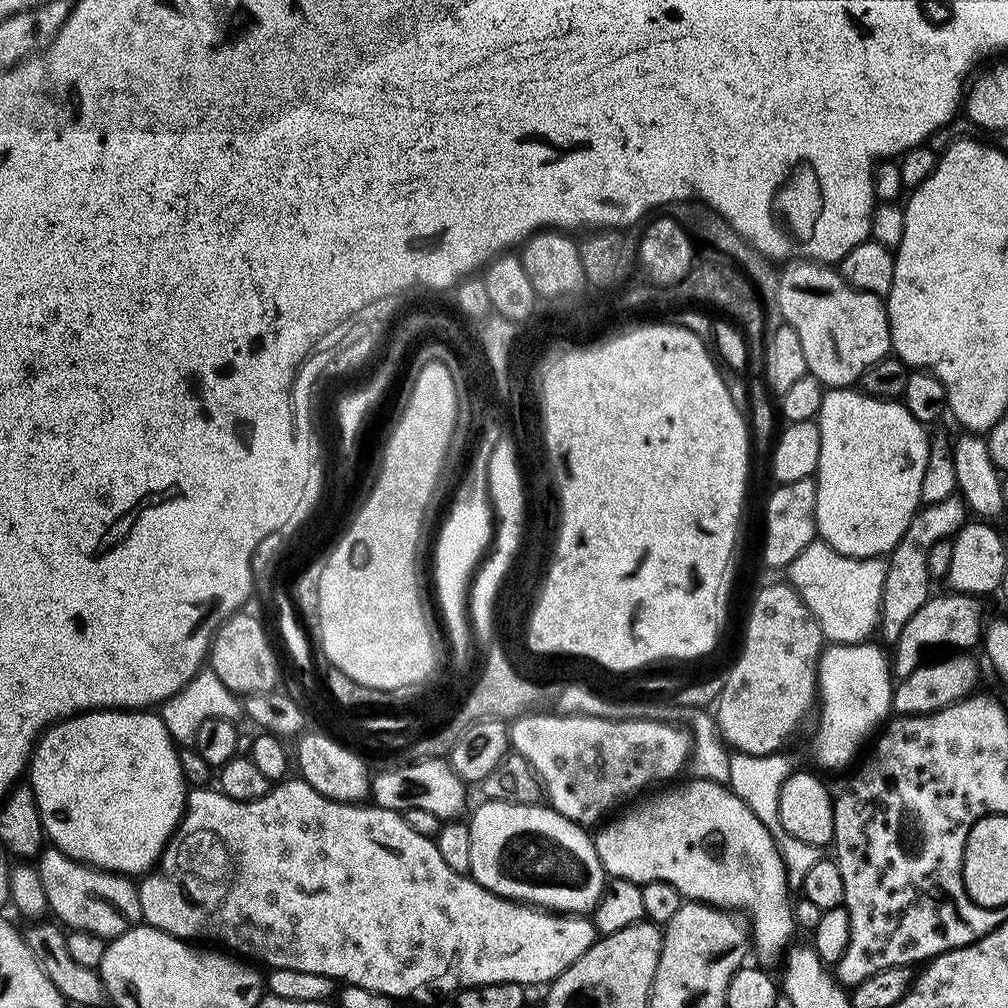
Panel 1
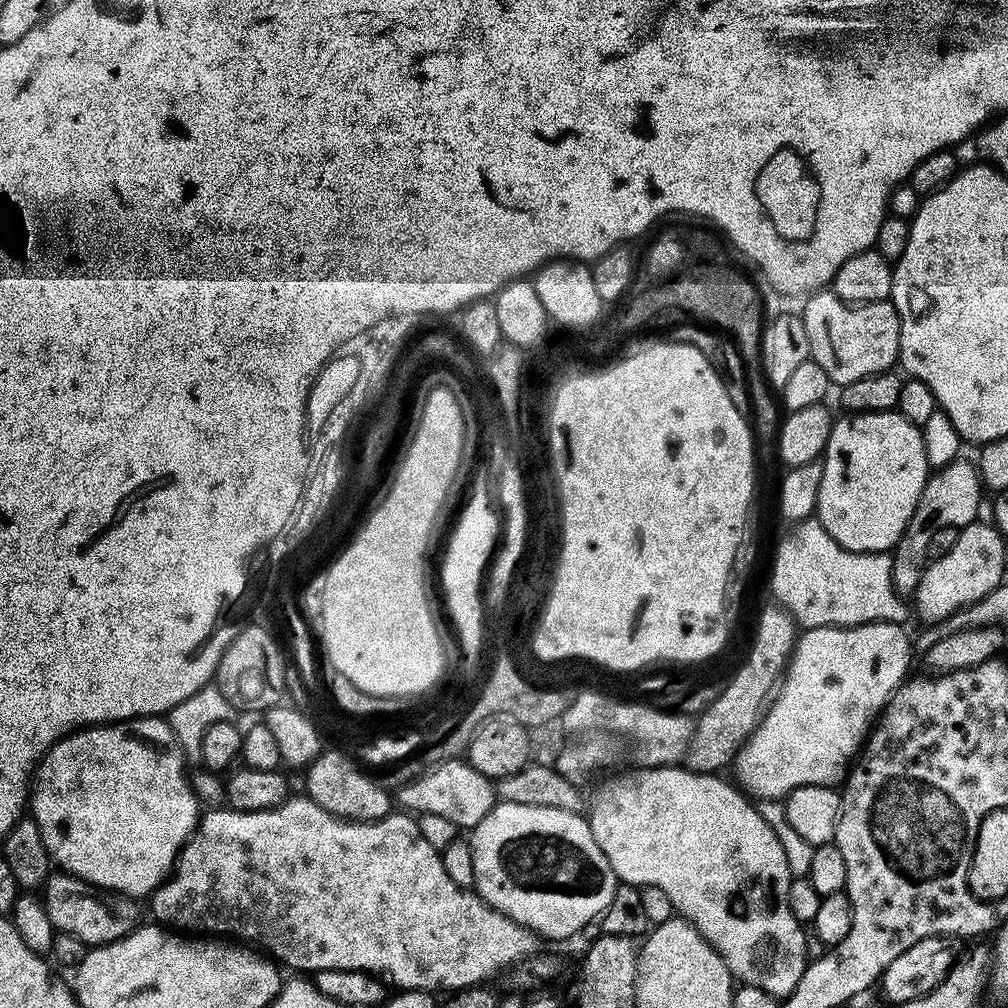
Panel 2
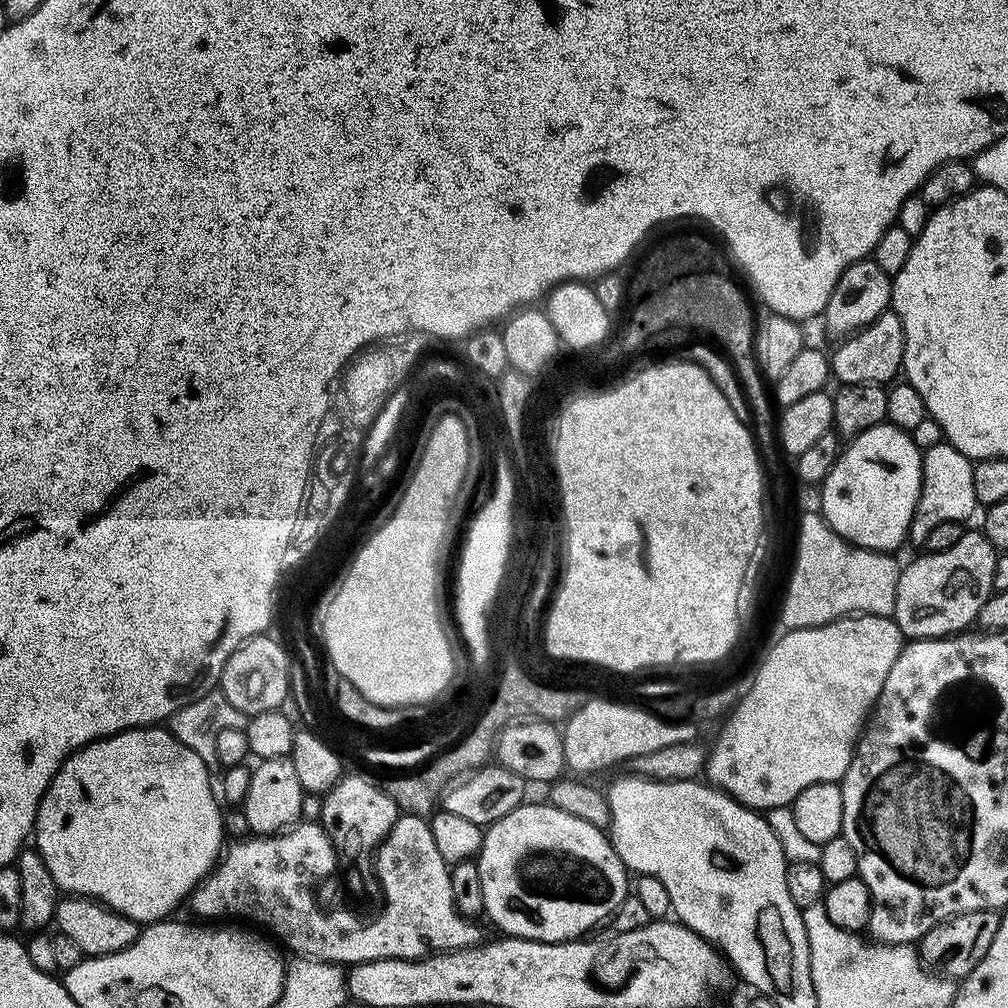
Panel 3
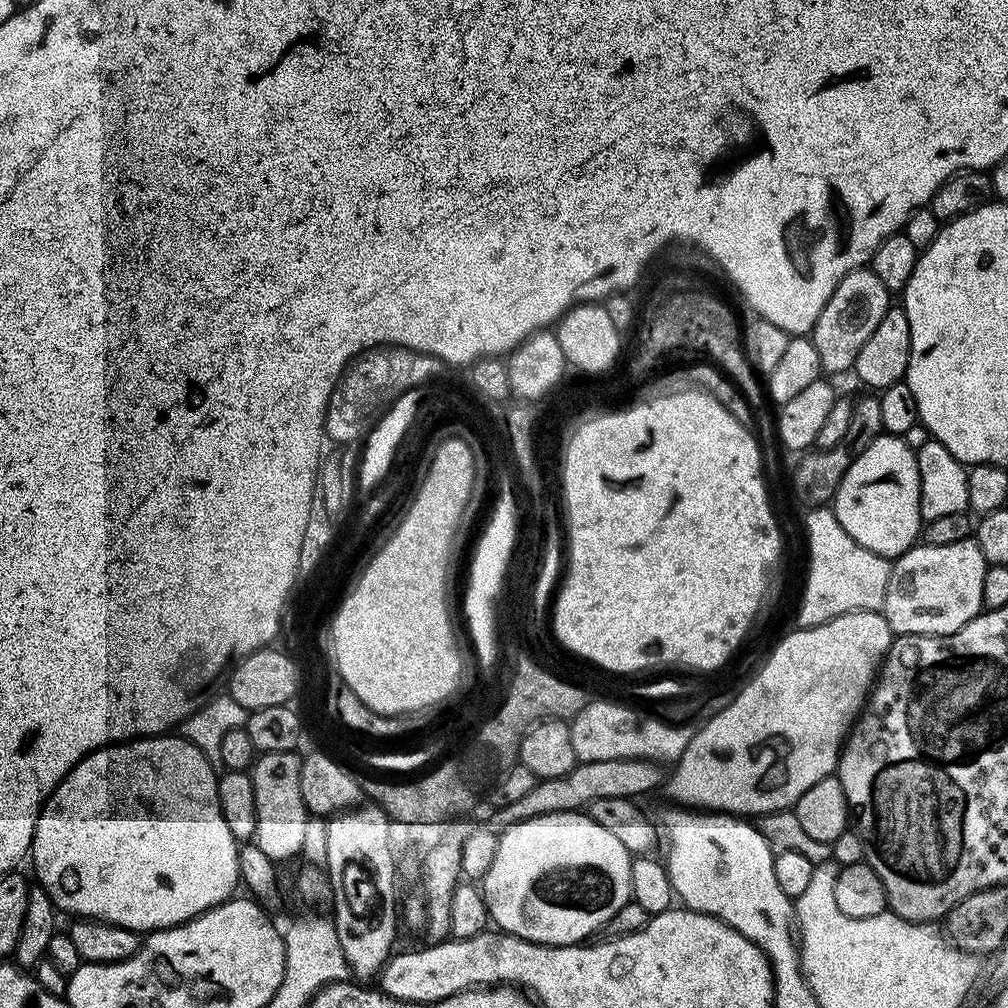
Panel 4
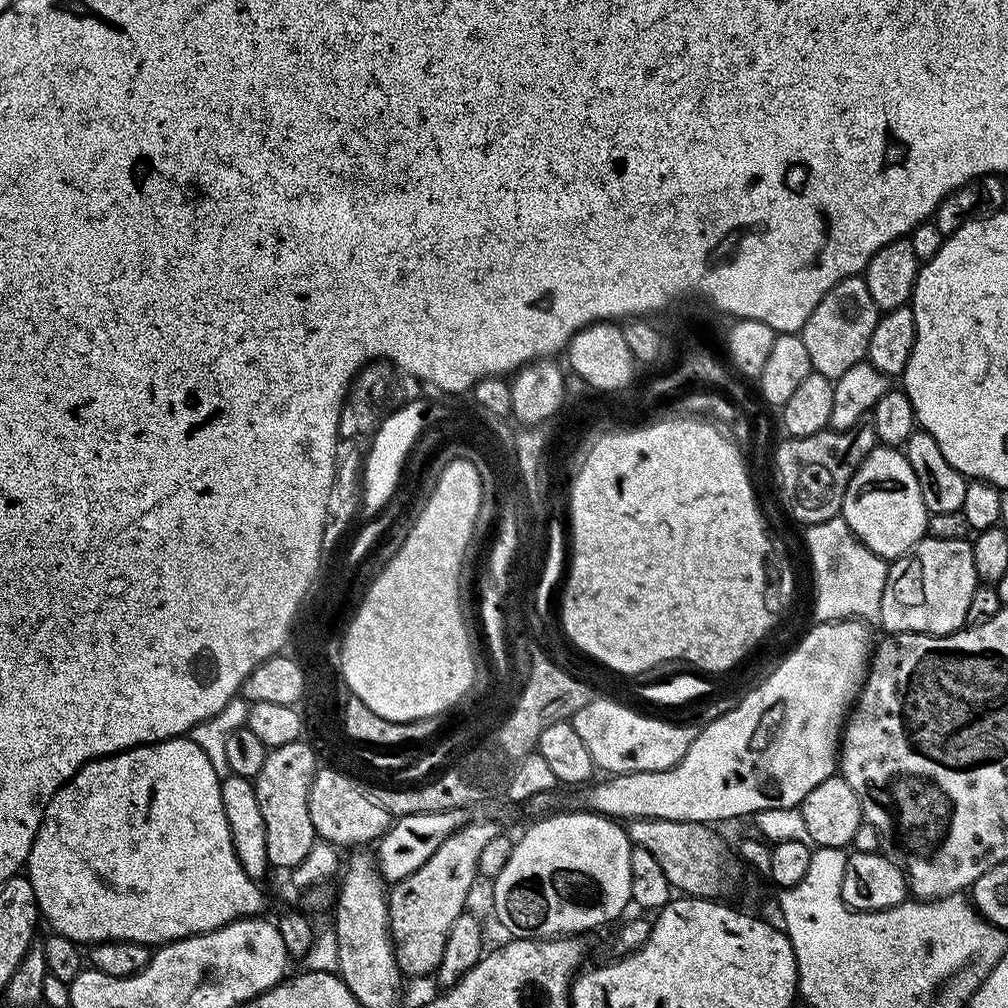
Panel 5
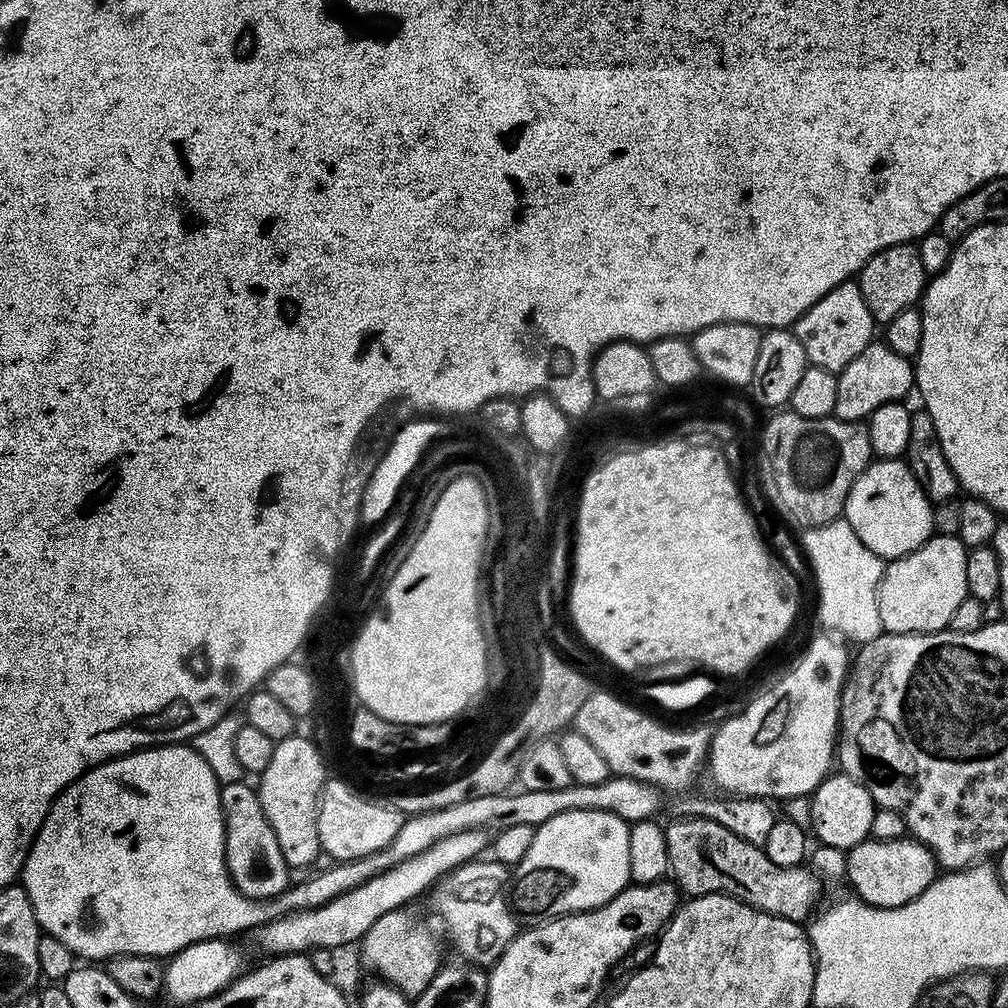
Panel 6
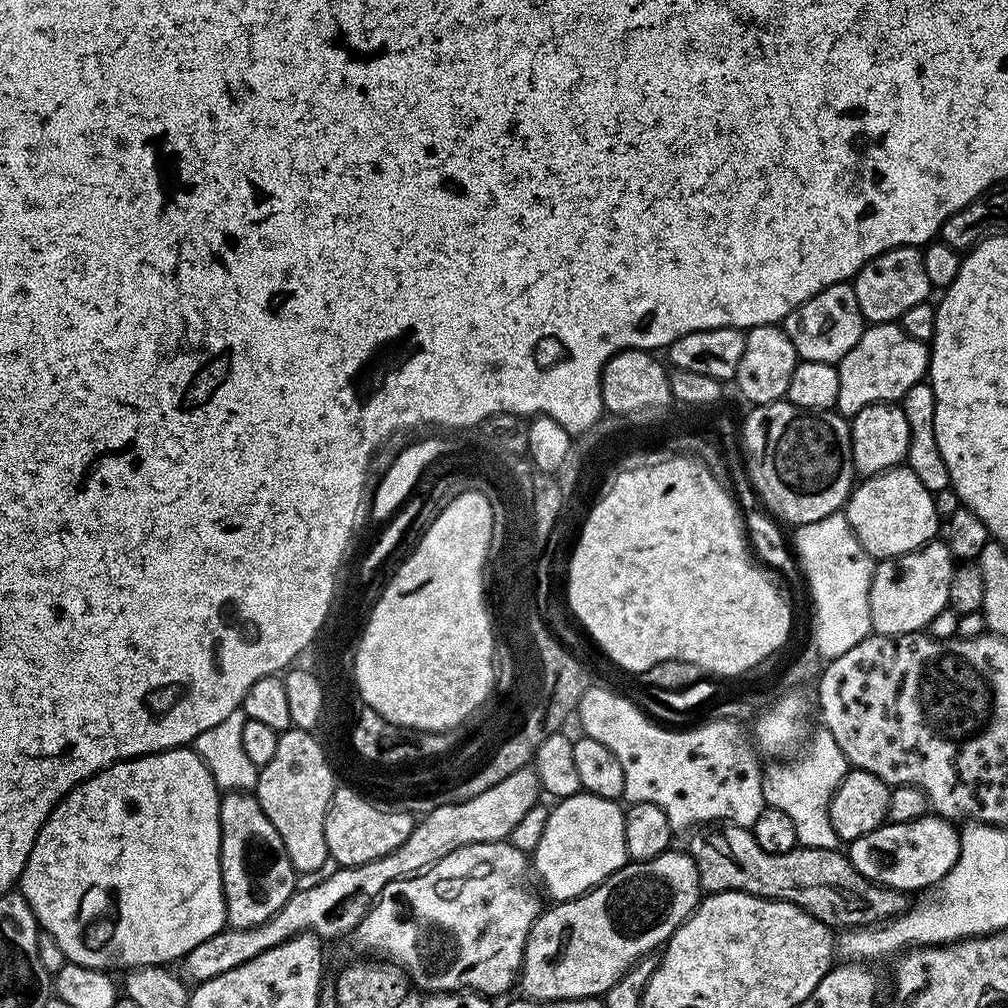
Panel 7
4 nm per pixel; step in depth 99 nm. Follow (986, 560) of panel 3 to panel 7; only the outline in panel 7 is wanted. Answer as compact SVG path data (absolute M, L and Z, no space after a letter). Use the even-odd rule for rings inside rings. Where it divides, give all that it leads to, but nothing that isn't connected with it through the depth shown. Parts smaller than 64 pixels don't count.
M929 542L916 552L879 561L873 569L870 602L873 633L881 636L913 635L923 631L949 603L955 561L947 543Z

